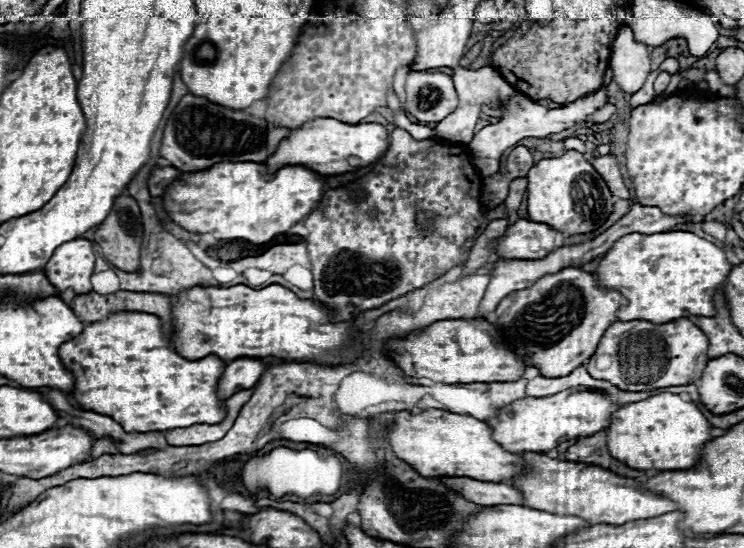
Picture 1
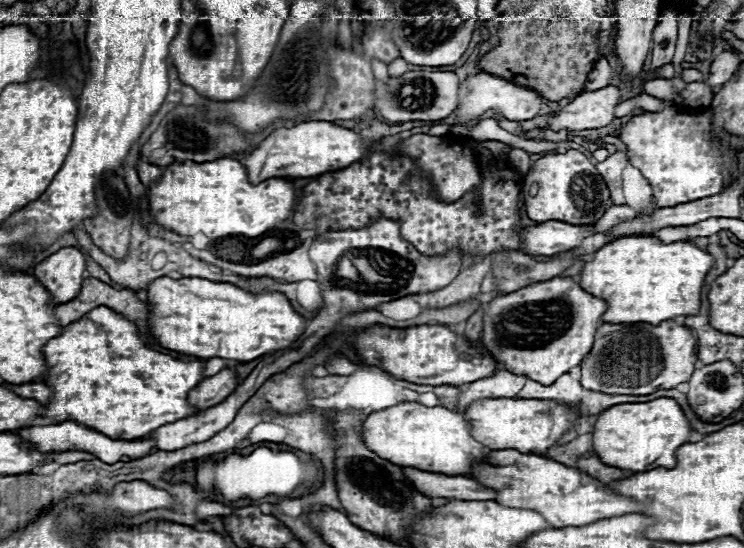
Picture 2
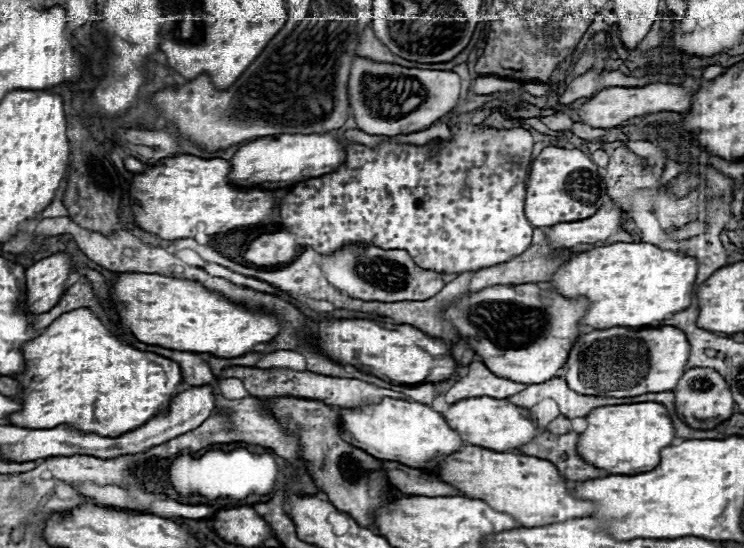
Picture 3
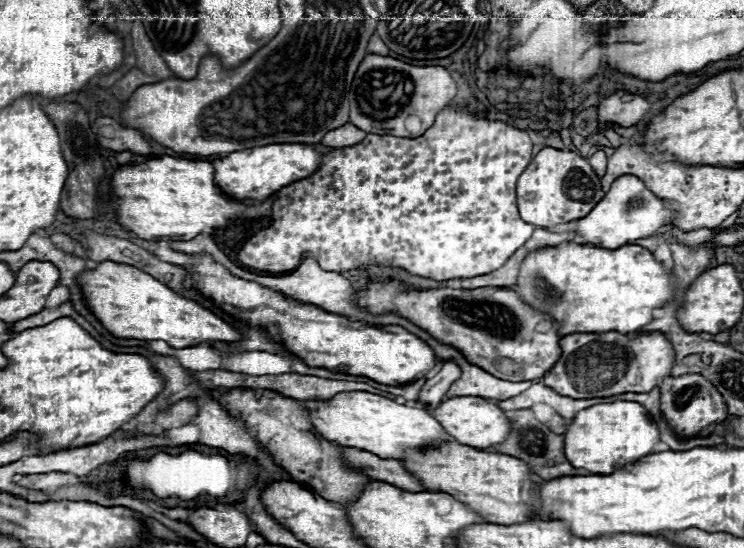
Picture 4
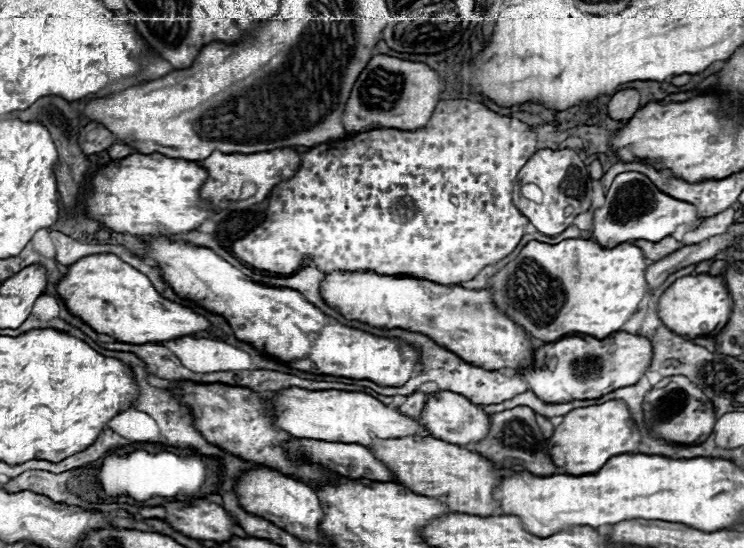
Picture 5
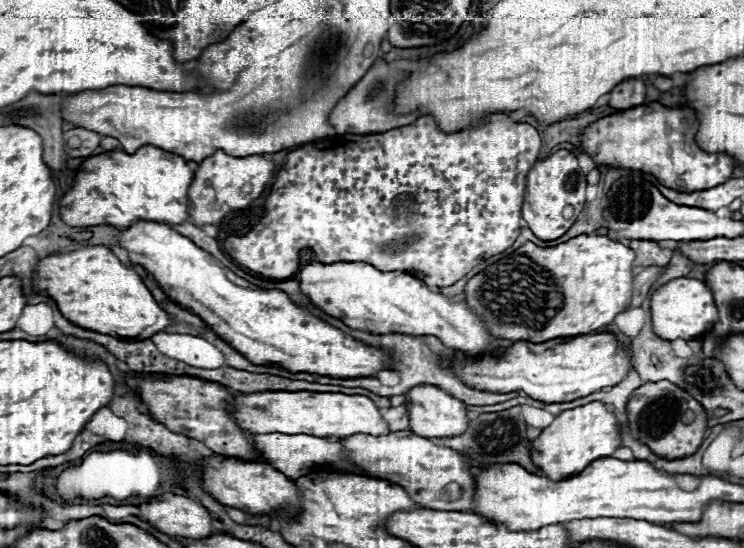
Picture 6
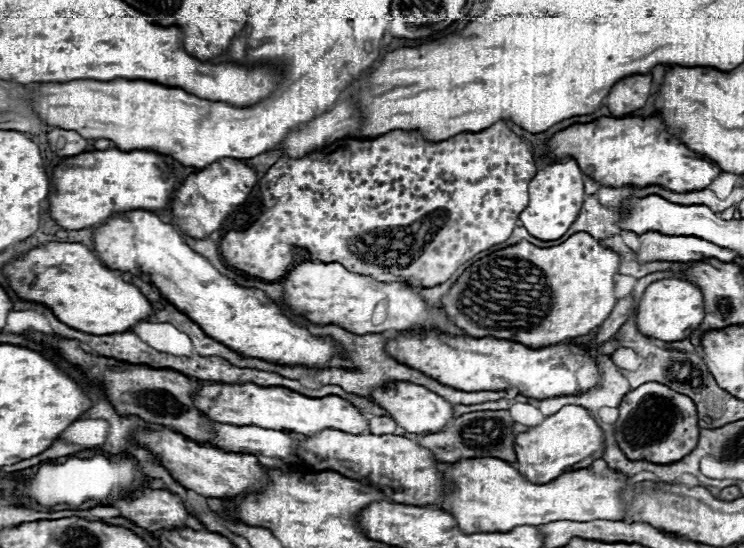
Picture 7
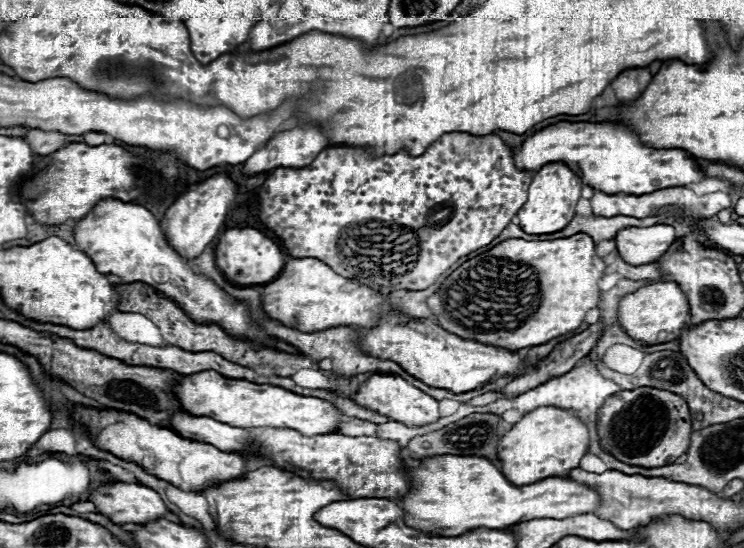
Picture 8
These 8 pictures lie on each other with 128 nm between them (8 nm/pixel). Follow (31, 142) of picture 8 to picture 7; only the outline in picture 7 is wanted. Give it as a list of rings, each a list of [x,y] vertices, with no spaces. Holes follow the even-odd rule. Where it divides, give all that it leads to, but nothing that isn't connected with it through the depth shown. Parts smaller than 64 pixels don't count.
[[[62,128],[50,130],[46,134],[46,140],[50,152],[54,152],[56,156],[74,156],[88,150],[90,146],[90,142],[84,140],[80,134],[76,134],[74,130],[62,130]]]

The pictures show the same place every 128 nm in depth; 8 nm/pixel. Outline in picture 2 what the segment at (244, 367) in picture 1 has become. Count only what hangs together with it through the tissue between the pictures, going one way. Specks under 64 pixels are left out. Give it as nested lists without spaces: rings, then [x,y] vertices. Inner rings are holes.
[[[224,368],[220,370],[216,376],[210,376],[210,378],[204,378],[196,390],[190,390],[188,394],[188,404],[194,406],[198,412],[204,412],[206,408],[212,408],[220,402],[226,400],[226,396],[230,392],[234,392],[234,372]]]

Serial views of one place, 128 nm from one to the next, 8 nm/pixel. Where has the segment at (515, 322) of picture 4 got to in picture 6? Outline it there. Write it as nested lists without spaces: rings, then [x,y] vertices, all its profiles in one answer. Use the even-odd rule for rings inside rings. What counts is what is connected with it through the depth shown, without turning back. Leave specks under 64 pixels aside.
[[[314,262],[314,264],[304,266],[296,274],[296,278],[300,282],[300,290],[310,298],[310,302],[316,308],[320,308],[322,312],[326,312],[332,318],[342,320],[346,326],[350,326],[354,330],[368,330],[370,334],[398,332],[398,334],[410,334],[410,336],[436,336],[436,338],[440,338],[440,342],[446,348],[460,350],[470,356],[484,354],[492,348],[496,348],[496,350],[504,348],[504,340],[492,338],[492,334],[488,334],[488,330],[484,330],[484,324],[476,318],[476,314],[472,314],[472,310],[468,310],[468,304],[464,300],[452,302],[452,298],[448,298],[440,292],[432,292],[424,282],[420,282],[418,278],[414,278],[410,274],[404,274],[404,272],[386,272],[384,274],[364,262],[334,262],[334,264]]]

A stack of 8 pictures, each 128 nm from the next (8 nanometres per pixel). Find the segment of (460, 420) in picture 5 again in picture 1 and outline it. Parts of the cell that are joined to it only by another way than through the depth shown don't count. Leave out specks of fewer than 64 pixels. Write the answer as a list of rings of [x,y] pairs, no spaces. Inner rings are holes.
[[[564,390],[554,396],[524,398],[520,402],[512,402],[500,408],[498,414],[486,422],[492,428],[494,442],[498,442],[508,452],[548,452],[560,442],[604,430],[616,408],[618,404],[610,402],[608,396],[600,392]]]

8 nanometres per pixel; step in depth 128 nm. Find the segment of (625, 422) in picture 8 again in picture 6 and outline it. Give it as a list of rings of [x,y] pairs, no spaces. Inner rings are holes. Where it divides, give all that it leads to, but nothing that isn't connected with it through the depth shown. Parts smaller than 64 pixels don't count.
[[[646,382],[642,384],[626,406],[628,428],[634,440],[646,444],[660,458],[684,458],[698,450],[706,432],[706,414],[700,402],[696,402],[688,392],[672,386],[672,382]]]

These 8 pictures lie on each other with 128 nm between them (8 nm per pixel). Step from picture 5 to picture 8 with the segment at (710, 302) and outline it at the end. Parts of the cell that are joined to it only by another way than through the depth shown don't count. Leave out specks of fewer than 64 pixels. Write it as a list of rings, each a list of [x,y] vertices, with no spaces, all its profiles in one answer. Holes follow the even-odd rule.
[[[654,282],[632,294],[626,294],[618,304],[618,324],[622,330],[644,344],[664,344],[680,336],[680,330],[688,324],[690,306],[676,282]]]

